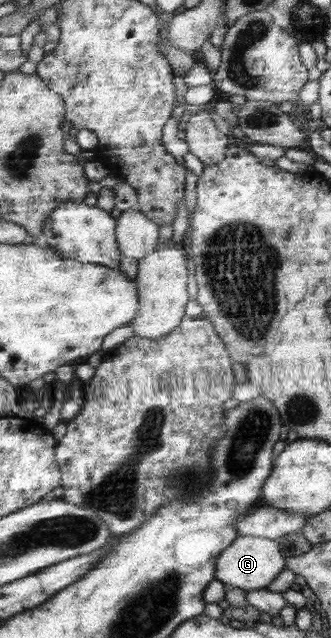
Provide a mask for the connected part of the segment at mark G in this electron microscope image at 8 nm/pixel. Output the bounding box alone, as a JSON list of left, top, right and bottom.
[217,535,287,590]

